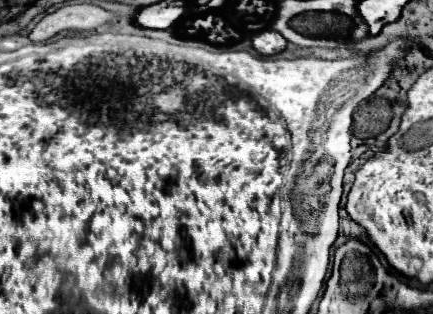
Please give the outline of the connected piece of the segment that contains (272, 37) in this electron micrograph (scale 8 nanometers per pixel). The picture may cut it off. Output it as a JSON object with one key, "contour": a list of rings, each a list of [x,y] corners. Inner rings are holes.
{"contour":[[[261,31],[261,33],[253,35],[251,37],[252,46],[263,56],[277,55],[277,53],[285,51],[285,47],[287,47],[287,39],[281,33]]]}

